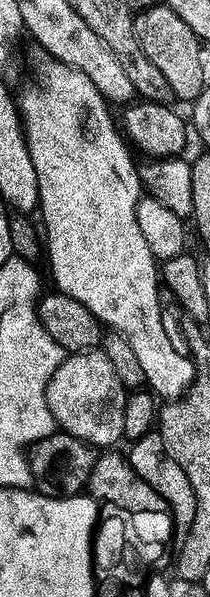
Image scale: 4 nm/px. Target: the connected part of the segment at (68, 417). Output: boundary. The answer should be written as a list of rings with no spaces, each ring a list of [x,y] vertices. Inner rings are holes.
[[[99,349],[68,354],[47,386],[49,409],[58,430],[96,449],[114,448],[111,446],[123,439],[128,394],[127,388],[121,385],[117,372],[113,370],[109,357],[105,357]]]

